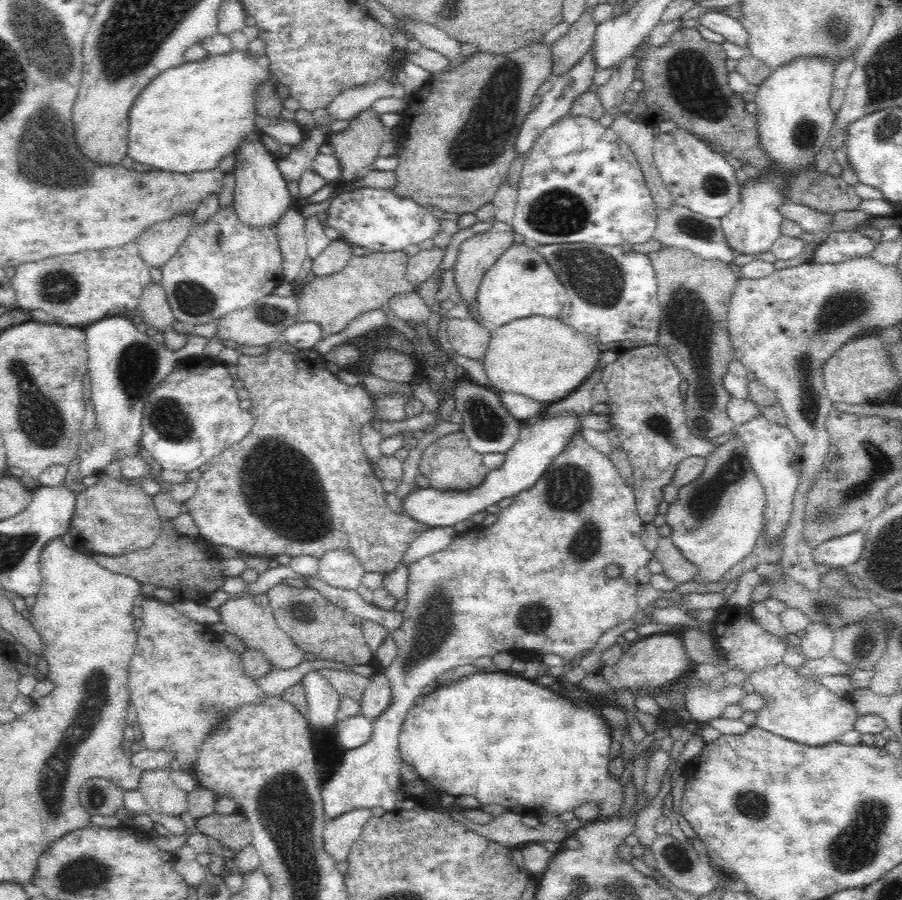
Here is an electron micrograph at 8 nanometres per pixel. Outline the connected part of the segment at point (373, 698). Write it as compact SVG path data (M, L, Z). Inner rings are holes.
M372 674L368 686L361 698L361 715L376 720L390 706L392 691L388 677L383 674Z

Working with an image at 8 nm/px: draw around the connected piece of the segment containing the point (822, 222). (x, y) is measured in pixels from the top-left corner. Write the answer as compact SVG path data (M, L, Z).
M784 201L777 209L784 219L798 223L804 232L812 234L820 231L827 232L827 226L831 223L832 214L824 214L812 207L799 205L792 201Z

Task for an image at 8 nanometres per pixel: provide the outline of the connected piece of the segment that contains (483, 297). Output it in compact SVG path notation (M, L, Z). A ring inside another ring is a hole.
M512 243L484 273L475 299L482 322L493 330L536 314L558 318L560 308L567 301L567 291L538 249L524 243Z

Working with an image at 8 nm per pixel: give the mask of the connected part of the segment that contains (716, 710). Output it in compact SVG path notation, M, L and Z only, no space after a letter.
M730 685L717 691L702 687L690 687L685 690L685 709L690 712L692 721L701 726L713 718L721 716L722 711L730 704L738 701L746 694L740 686Z

